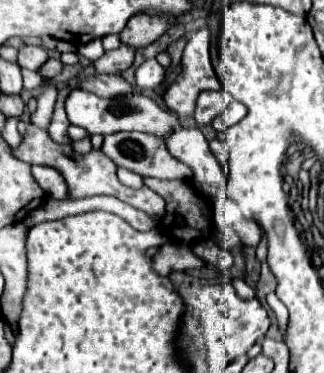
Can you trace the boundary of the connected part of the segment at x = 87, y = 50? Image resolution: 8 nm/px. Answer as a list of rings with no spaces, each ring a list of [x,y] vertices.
[[[93,39],[93,41],[85,43],[85,45],[79,45],[77,51],[79,51],[79,55],[87,57],[89,61],[95,61],[95,59],[99,59],[105,53],[105,49],[101,45],[101,39]]]

